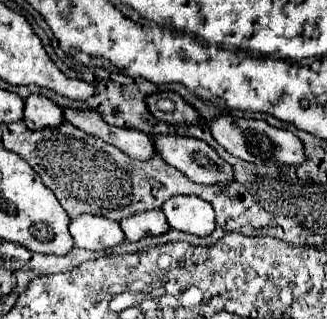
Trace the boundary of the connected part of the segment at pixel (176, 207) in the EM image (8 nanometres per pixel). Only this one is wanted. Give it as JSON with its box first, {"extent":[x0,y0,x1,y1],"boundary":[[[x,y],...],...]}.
{"extent":[161,195,215,237],"boundary":[[[175,195],[173,199],[165,201],[161,211],[165,213],[169,227],[185,233],[205,237],[211,235],[211,231],[215,229],[215,211],[201,197]]]}

